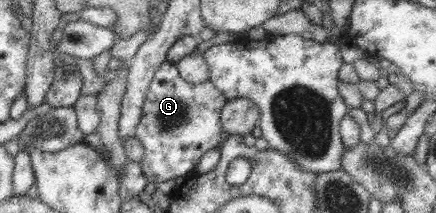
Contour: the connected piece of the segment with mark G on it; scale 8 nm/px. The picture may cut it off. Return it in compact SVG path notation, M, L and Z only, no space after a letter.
M164 60L153 73L148 91L142 106L141 118L133 137L138 139L144 148L144 156L140 162L142 176L147 182L162 183L176 177L187 177L194 174L198 159L208 149L216 148L225 136L219 115L226 103L224 94L218 91L211 81L191 84L179 76L173 61Z

